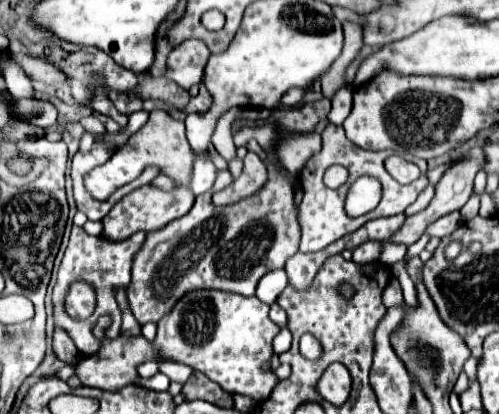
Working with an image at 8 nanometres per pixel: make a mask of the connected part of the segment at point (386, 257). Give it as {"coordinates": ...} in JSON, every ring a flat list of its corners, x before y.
{"coordinates":[[383,241,381,245,383,250,378,261,386,267,391,267,402,260,408,249,404,244,391,244,387,241]]}

